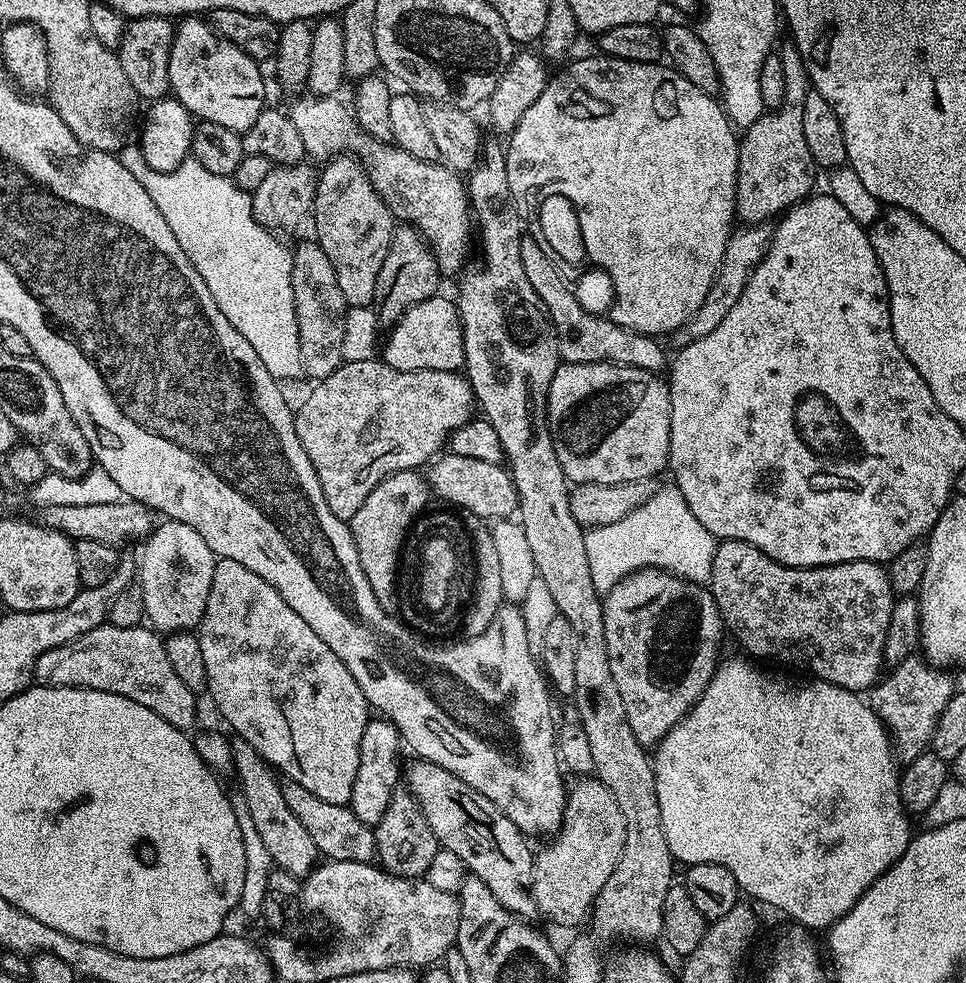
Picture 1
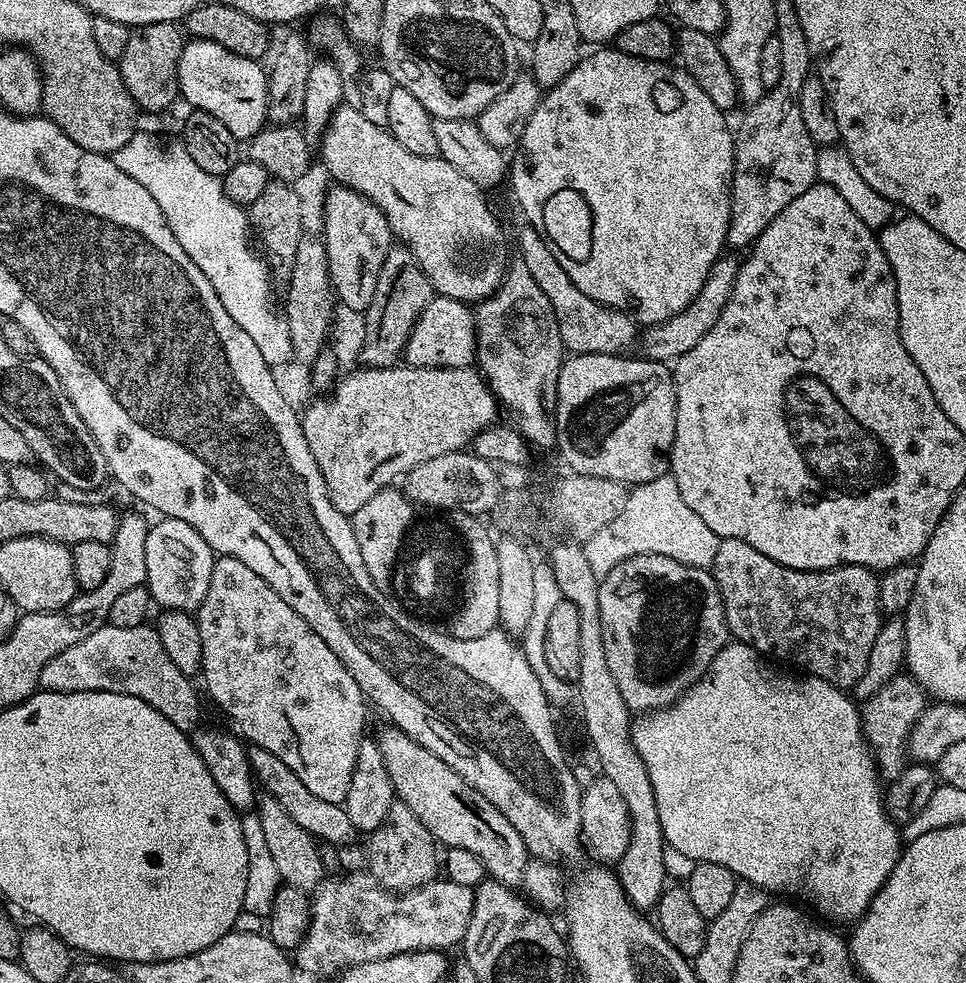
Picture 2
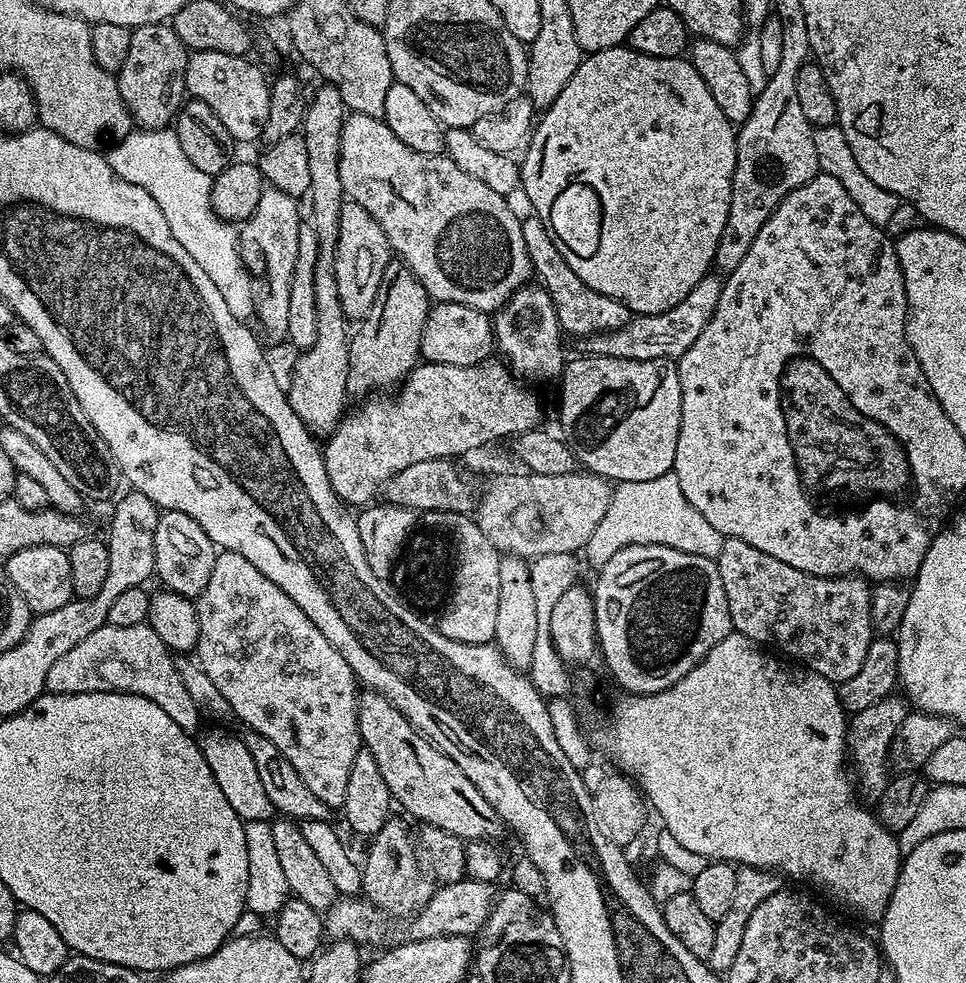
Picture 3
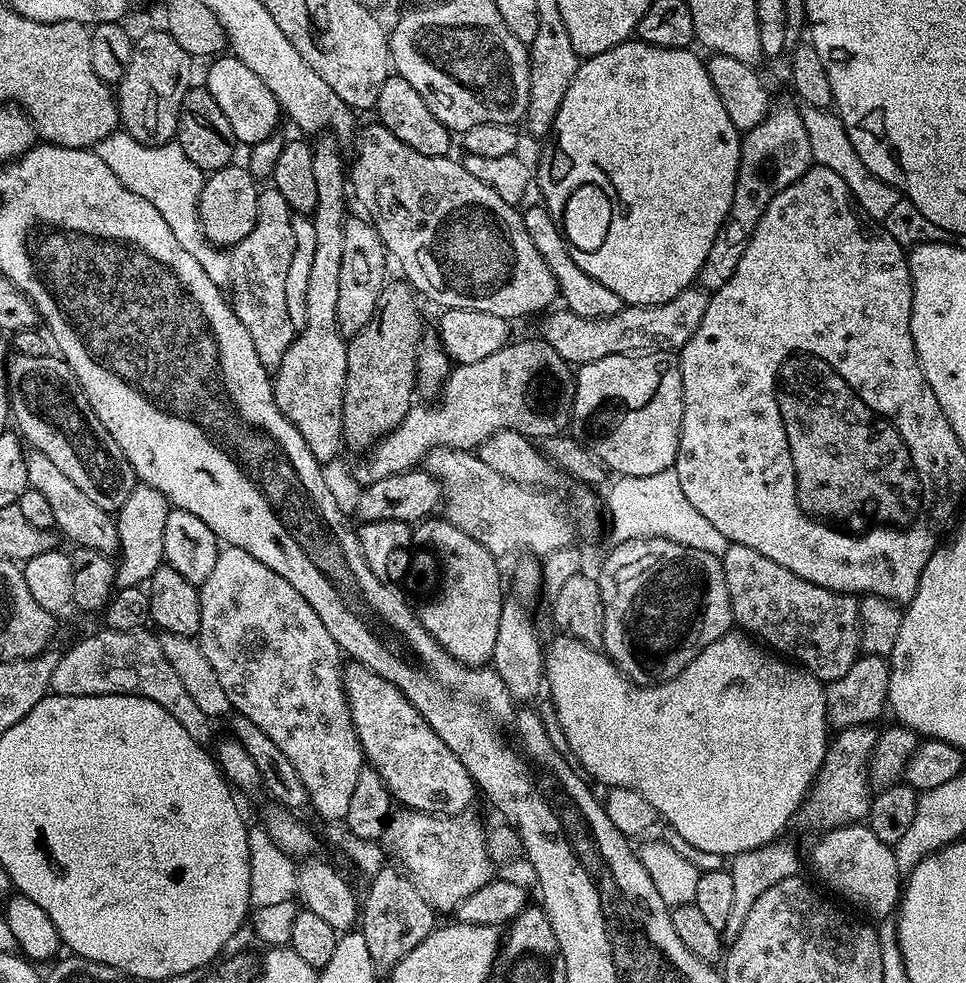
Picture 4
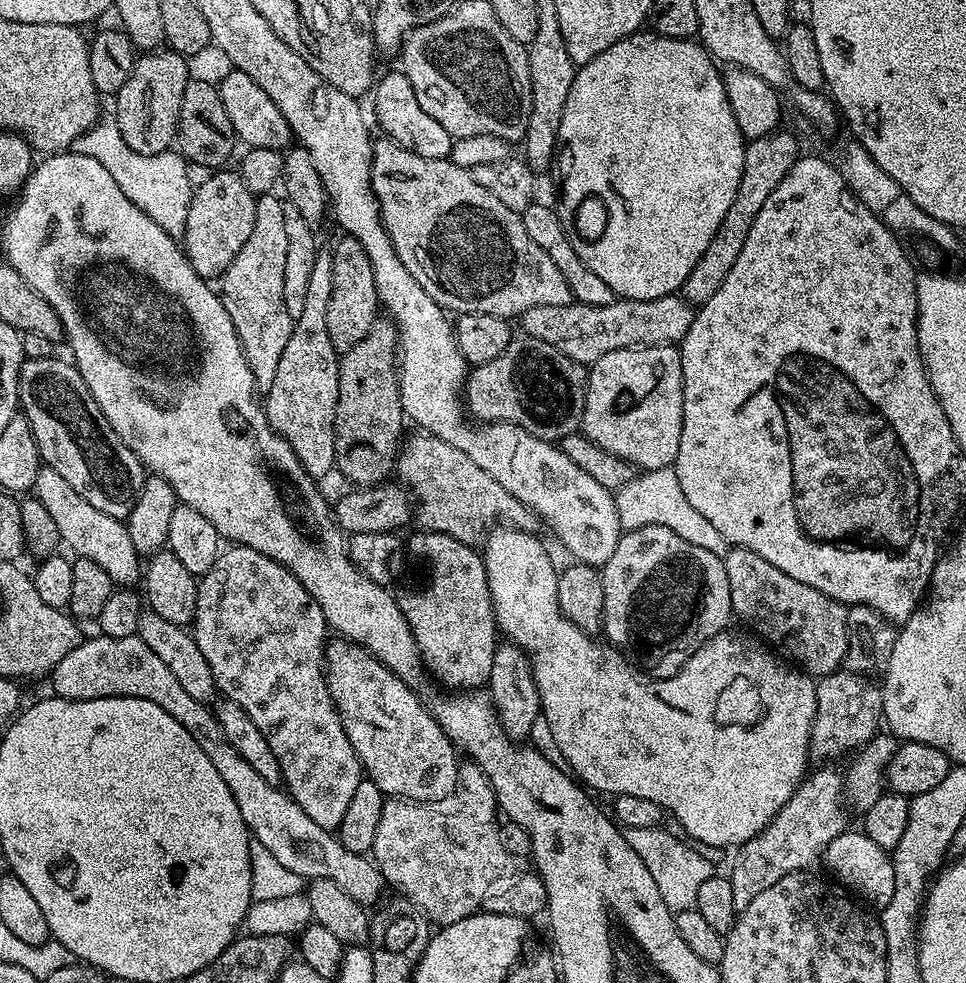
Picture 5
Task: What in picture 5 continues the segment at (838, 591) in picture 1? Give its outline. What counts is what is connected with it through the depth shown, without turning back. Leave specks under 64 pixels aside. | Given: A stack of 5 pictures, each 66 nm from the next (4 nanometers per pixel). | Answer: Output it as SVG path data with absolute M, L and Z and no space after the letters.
M729 547L722 559L737 621L745 620L757 632L757 637L765 636L773 649L781 648L776 650L813 677L829 676L845 663L848 654L848 608L845 605L822 594L822 590L814 590L814 586L806 586L806 582L798 582L798 578L790 578L790 574L778 570L778 566L766 562L766 558L749 548Z

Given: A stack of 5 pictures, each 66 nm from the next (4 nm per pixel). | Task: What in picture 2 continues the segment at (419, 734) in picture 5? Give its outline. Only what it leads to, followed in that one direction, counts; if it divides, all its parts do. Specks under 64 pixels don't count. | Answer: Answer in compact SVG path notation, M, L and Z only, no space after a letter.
M387 727L380 733L375 733L374 739L382 750L382 758L386 762L386 772L390 774L390 782L392 789L396 792L396 799L410 806L410 810L414 810L418 822L422 822L422 826L426 826L426 830L430 830L432 837L445 849L461 848L474 854L474 858L480 860L485 873L497 884L504 884L513 890L519 889L524 883L524 871L530 859L528 847L522 842L522 834L518 834L518 830L510 826L508 819L494 805L486 802L486 798L482 798L482 794L478 794L474 786L470 786L457 772L450 770L450 766L446 766L446 762L442 762L438 754L430 754L426 746L422 746L417 740L407 736L401 728Z

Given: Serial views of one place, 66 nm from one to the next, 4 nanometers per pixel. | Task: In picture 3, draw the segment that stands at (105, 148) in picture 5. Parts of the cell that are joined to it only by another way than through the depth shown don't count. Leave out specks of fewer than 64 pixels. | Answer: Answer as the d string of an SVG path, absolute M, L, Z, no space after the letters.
M171 127L130 131L126 138L111 145L106 155L108 165L118 178L142 186L142 190L158 202L158 210L166 214L174 238L178 238L186 254L206 270L210 282L218 286L218 294L226 298L230 314L239 320L251 321L254 316L254 280L240 257L237 229L215 212L211 204L213 177L198 170L198 166L186 158L176 131Z

